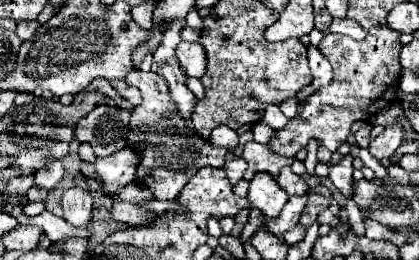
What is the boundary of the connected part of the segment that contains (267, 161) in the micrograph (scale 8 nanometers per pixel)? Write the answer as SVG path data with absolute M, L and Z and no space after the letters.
M248 142L244 146L242 158L248 162L248 170L244 174L246 180L250 180L258 172L268 172L276 178L284 166L290 166L294 162L294 158L284 158L272 152L270 148L266 148L266 144L258 144L258 142Z

